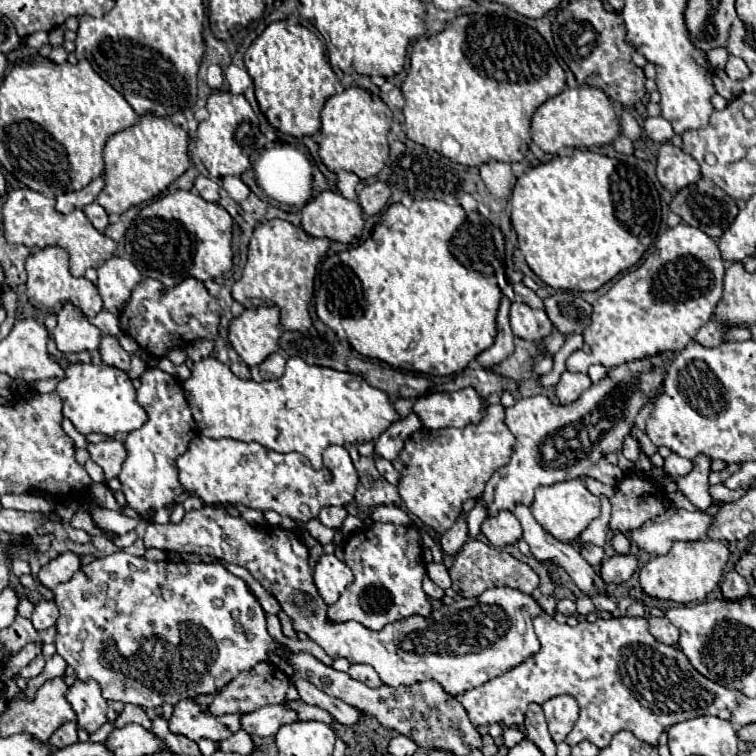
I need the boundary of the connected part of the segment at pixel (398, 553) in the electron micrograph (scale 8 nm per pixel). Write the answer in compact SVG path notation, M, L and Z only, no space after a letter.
M376 522L370 528L362 528L344 542L344 562L354 574L354 582L346 586L338 602L328 606L330 622L356 620L370 630L382 630L390 622L404 620L420 614L428 616L432 604L422 590L422 578L426 574L422 558L420 536L412 526L396 526L390 522Z

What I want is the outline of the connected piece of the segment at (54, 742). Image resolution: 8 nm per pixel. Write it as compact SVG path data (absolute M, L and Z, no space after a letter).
M66 722L64 726L60 726L60 728L52 734L50 746L52 746L52 748L65 748L78 742L77 731L76 722Z

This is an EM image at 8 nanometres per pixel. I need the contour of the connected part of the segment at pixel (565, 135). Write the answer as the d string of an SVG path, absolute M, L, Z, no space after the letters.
M594 86L566 88L558 96L546 100L532 116L532 140L548 154L558 154L564 148L604 146L620 136L620 118L612 100Z

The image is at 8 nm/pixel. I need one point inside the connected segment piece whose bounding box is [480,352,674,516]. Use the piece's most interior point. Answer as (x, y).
(554, 443)

